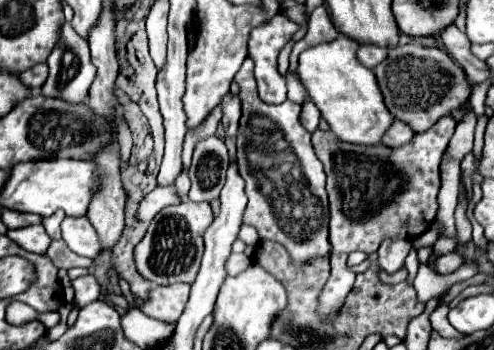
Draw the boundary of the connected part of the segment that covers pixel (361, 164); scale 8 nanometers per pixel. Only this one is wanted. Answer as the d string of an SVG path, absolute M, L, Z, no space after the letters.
M454 117L440 119L430 131L416 133L414 143L406 147L390 149L358 147L340 143L332 131L324 133L316 129L312 133L312 145L326 173L326 191L330 197L330 277L318 297L318 317L326 323L344 305L348 293L354 287L354 273L346 265L348 253L364 251L374 253L382 239L416 239L430 227L438 211L436 195L440 191L440 159L454 135Z

